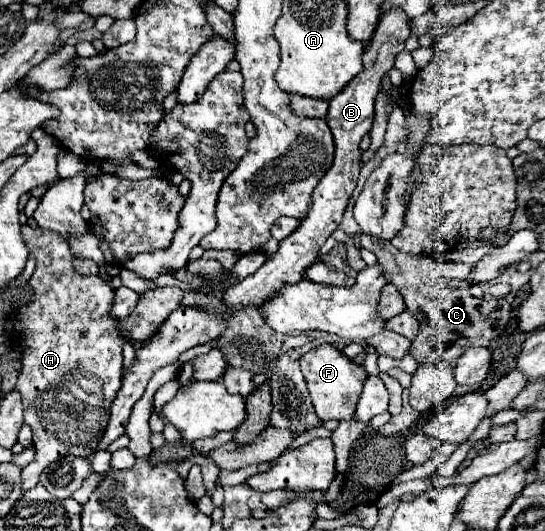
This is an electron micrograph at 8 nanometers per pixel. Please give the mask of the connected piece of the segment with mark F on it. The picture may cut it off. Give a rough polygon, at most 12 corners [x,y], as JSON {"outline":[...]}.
{"outline":[[336,346],[300,358],[314,410],[352,420],[366,370]]}

